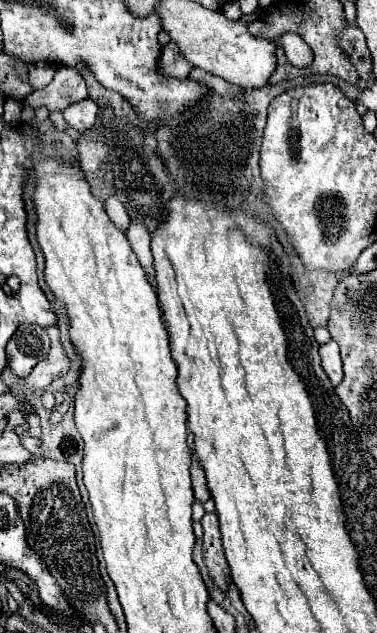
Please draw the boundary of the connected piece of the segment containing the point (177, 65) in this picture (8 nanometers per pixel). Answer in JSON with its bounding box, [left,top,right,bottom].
[159,42,193,78]

